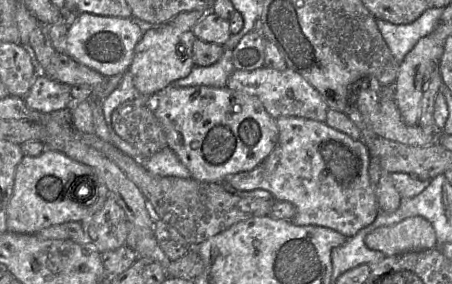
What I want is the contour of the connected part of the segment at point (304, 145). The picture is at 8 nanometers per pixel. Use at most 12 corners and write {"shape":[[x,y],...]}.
{"shape":[[286,116],[239,191],[292,203],[349,239],[379,207],[365,143]]}

